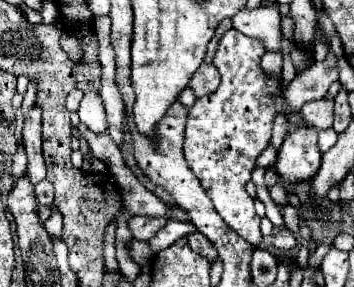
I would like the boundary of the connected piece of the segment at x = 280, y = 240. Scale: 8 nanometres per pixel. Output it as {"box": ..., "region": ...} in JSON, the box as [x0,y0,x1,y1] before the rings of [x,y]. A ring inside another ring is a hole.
{"box":[272,230,296,252],"region":[[[280,230],[280,232],[274,234],[272,244],[274,244],[274,248],[286,252],[286,250],[292,250],[296,246],[296,238],[294,238],[294,234],[290,230]]]}

